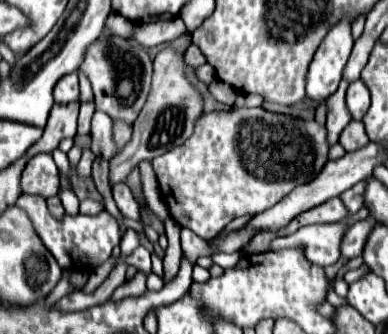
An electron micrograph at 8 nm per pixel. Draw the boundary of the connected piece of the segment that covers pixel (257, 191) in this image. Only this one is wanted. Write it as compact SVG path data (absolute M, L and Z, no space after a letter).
M256 107L198 117L188 141L156 157L152 165L170 217L198 237L214 239L232 219L276 205L296 185L316 177L326 161L326 127Z

